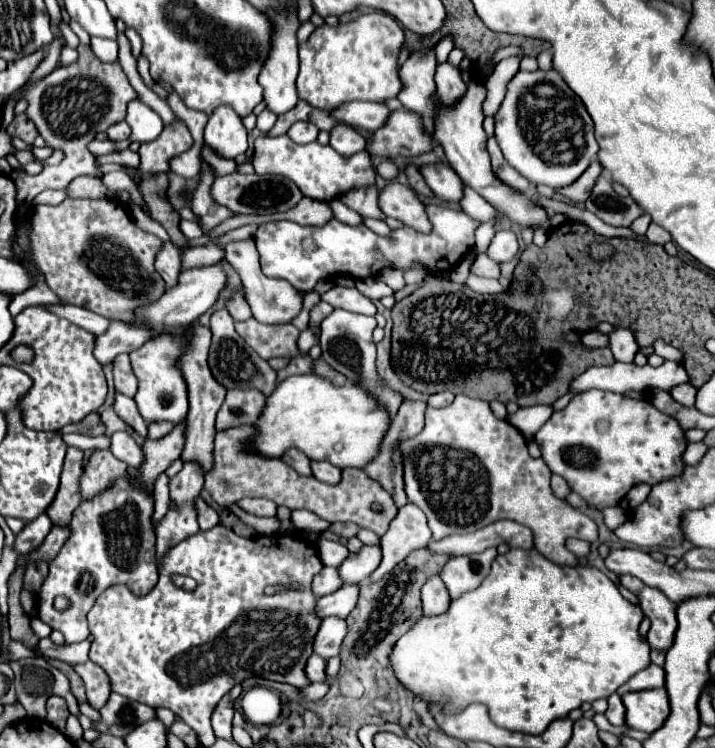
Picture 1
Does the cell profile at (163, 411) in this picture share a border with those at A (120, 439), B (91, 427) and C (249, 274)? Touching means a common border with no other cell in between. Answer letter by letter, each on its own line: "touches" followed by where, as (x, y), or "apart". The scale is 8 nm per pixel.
A: apart
B: apart
C: apart

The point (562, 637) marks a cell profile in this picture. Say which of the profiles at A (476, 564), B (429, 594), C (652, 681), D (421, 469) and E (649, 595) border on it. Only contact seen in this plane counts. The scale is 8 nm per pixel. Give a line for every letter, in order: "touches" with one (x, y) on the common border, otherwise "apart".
A: touches (480, 583)
B: touches (440, 613)
C: touches (632, 676)
D: touches (551, 560)
E: touches (642, 611)

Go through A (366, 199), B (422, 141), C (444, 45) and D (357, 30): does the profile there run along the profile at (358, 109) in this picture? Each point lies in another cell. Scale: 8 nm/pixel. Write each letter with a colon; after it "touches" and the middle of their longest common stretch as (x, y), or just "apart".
A: apart
B: touches (384, 123)
C: apart
D: touches (355, 100)

